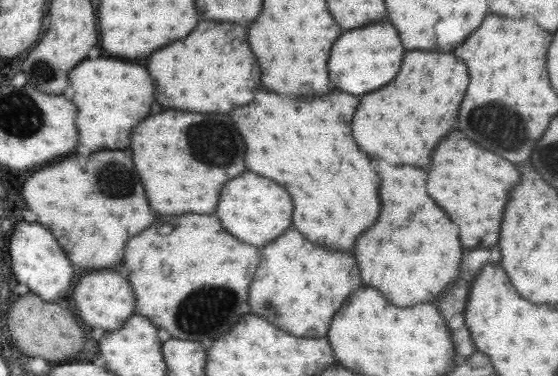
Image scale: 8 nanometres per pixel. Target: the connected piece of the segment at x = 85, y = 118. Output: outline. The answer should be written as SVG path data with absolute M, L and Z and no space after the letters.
M88 59L70 73L70 87L74 91L72 101L78 105L78 137L82 137L82 145L90 151L100 151L100 147L108 149L126 149L130 145L130 133L132 127L138 125L146 113L150 113L150 107L154 101L148 101L154 97L154 83L148 75L148 71L140 65L128 65L114 59Z

